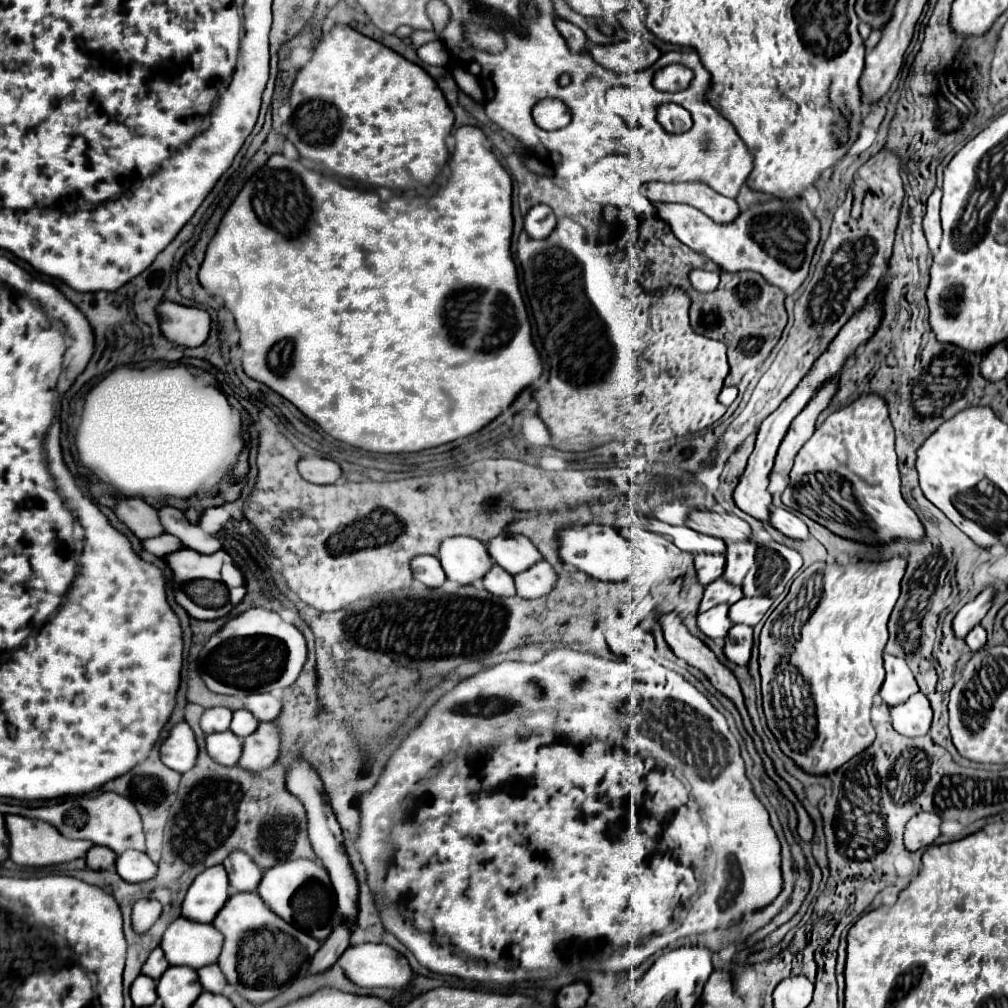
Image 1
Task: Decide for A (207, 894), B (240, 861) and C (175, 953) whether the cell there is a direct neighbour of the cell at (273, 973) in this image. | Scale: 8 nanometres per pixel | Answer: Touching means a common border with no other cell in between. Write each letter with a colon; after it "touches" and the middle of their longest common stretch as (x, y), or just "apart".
A: touches (221, 908)
B: touches (243, 892)
C: touches (223, 940)

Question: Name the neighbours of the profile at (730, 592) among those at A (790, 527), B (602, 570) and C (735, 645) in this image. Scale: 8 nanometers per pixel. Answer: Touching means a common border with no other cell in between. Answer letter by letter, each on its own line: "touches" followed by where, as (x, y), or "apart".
A: apart
B: apart
C: apart

